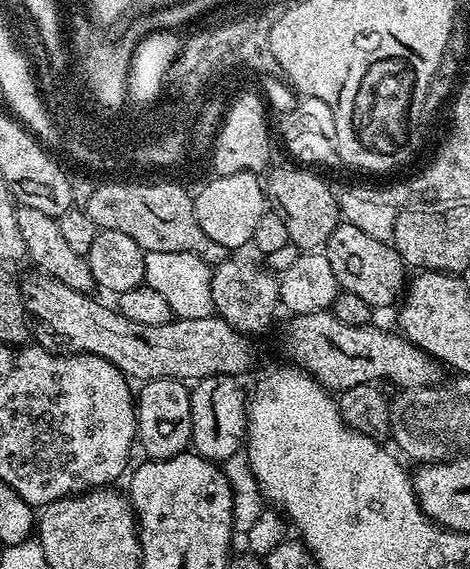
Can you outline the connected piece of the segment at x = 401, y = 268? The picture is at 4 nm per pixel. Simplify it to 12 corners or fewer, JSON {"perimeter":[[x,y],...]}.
{"perimeter":[[341,221],[326,253],[340,290],[397,305],[406,265],[392,244]]}

